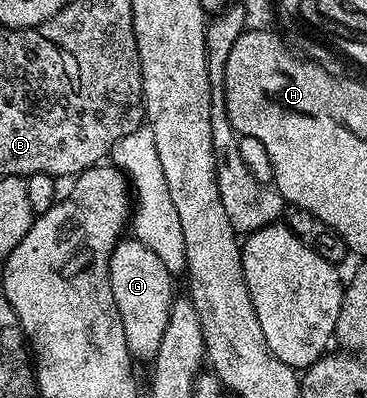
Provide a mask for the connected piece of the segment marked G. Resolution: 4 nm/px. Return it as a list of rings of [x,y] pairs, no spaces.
[[[122,239],[113,248],[109,257],[109,282],[123,323],[123,335],[127,335],[129,353],[138,362],[152,362],[159,343],[163,343],[163,331],[167,331],[167,319],[175,300],[173,281],[174,274],[163,267],[163,259],[143,242]]]

